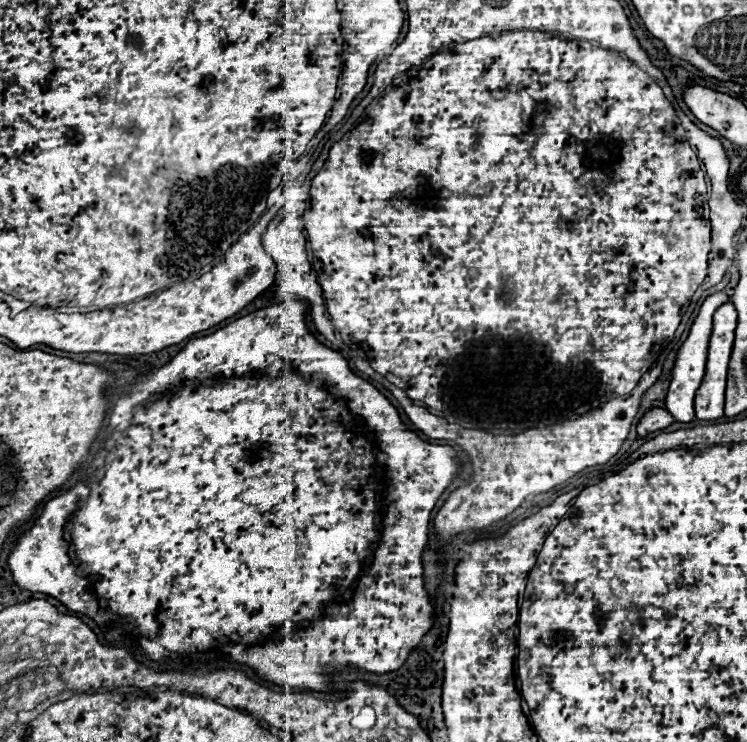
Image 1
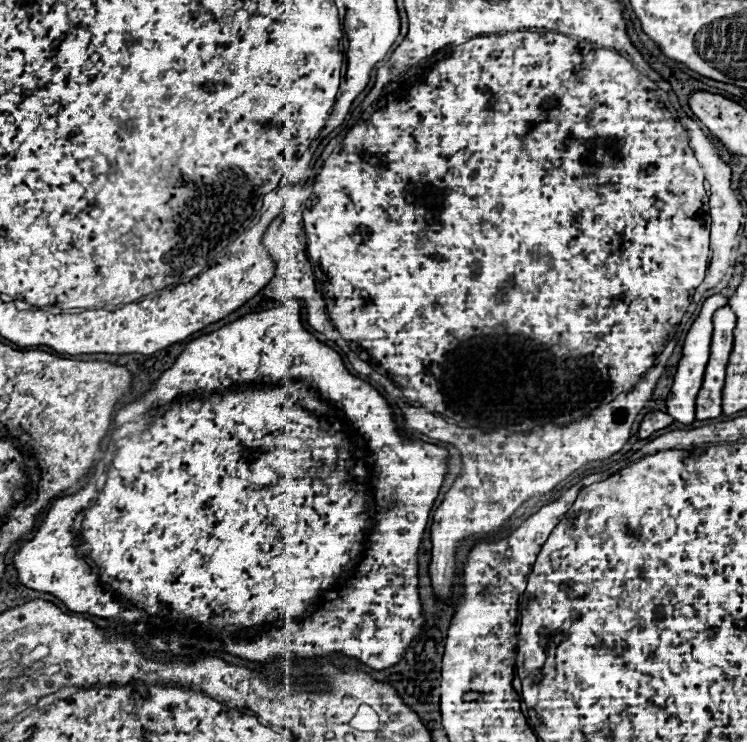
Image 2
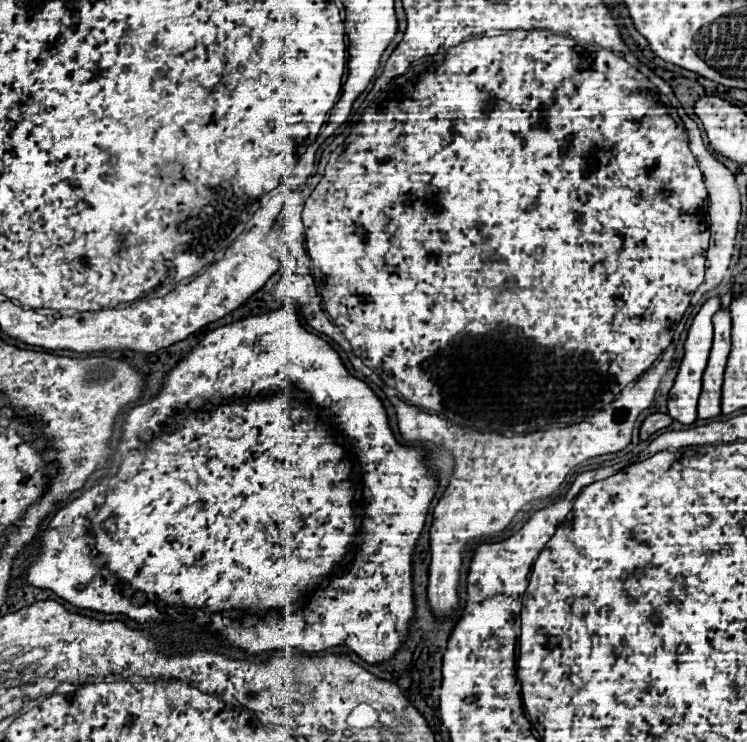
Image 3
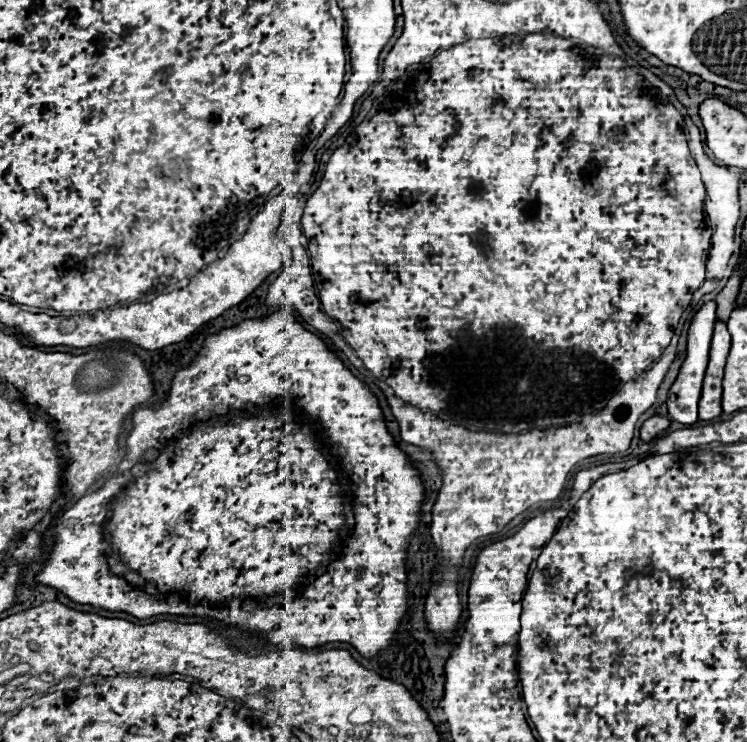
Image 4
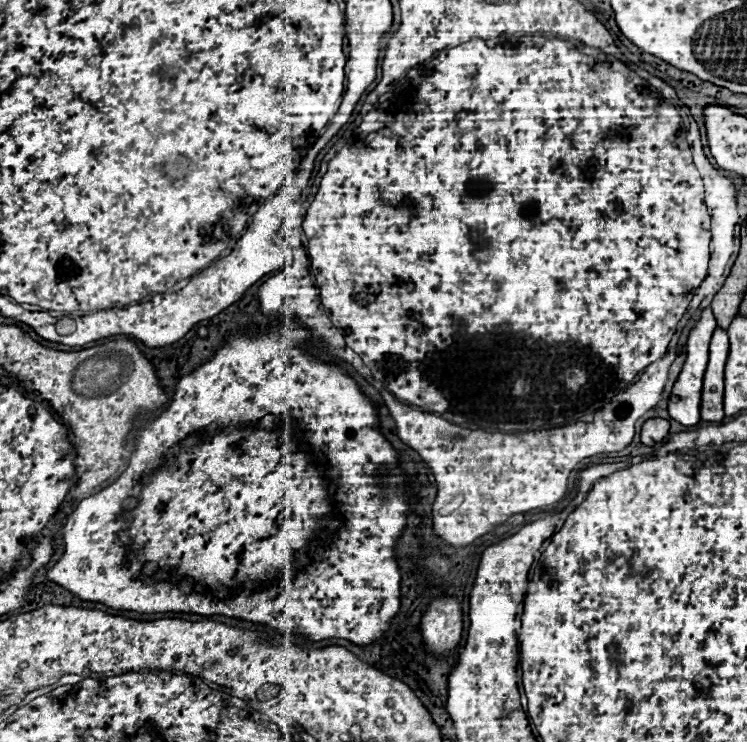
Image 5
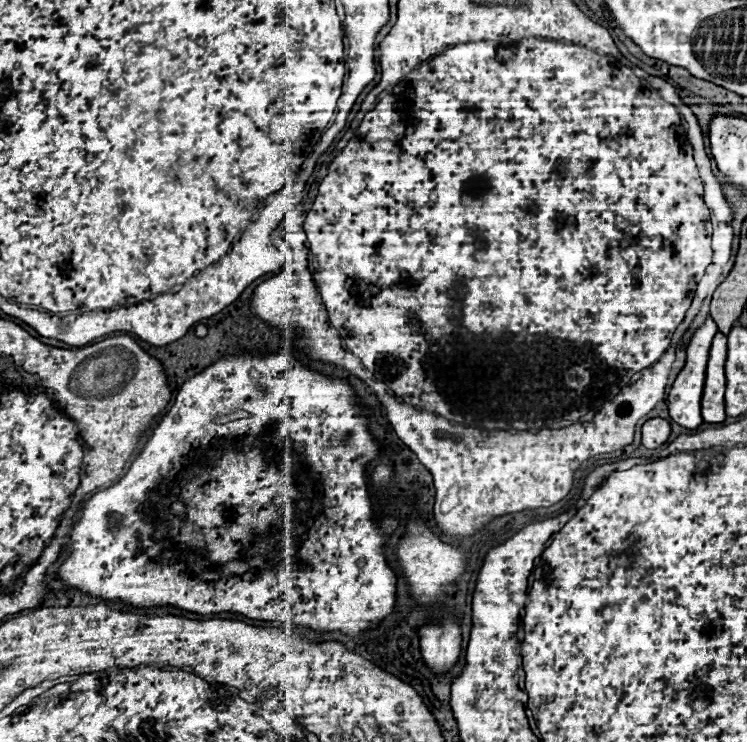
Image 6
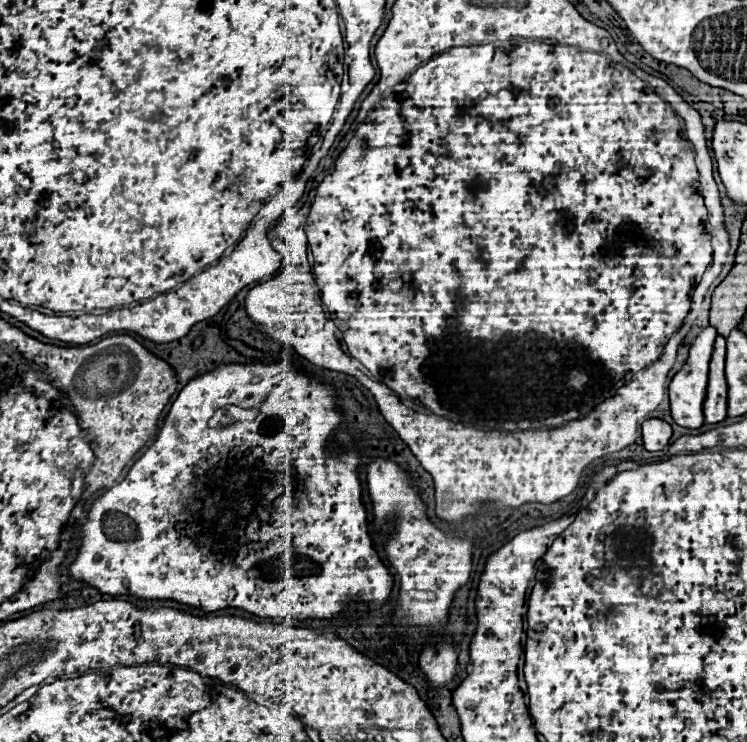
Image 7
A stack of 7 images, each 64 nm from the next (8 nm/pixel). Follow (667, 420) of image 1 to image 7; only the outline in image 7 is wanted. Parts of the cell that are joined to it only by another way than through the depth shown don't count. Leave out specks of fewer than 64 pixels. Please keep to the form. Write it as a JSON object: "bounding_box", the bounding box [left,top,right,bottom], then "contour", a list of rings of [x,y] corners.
{"bounding_box":[642,418,672,452],"contour":[[[650,418],[642,424],[642,438],[644,438],[644,448],[650,452],[662,450],[672,436],[672,428],[668,422],[660,418]]]}

